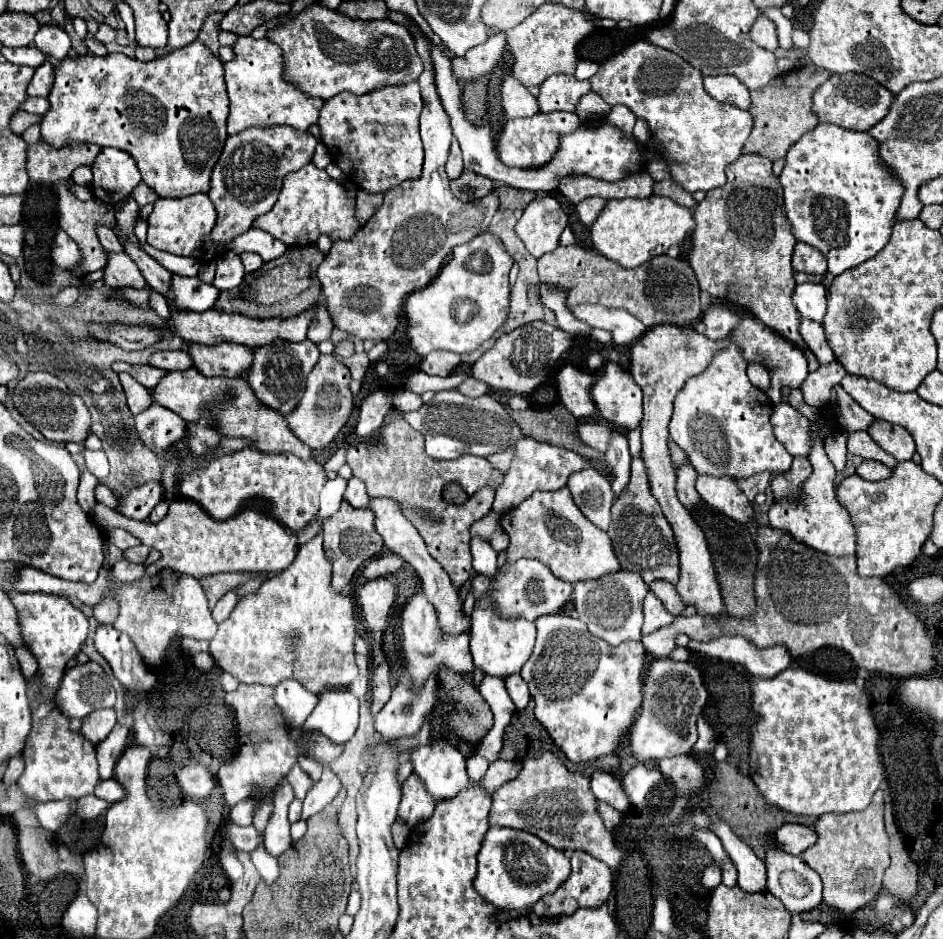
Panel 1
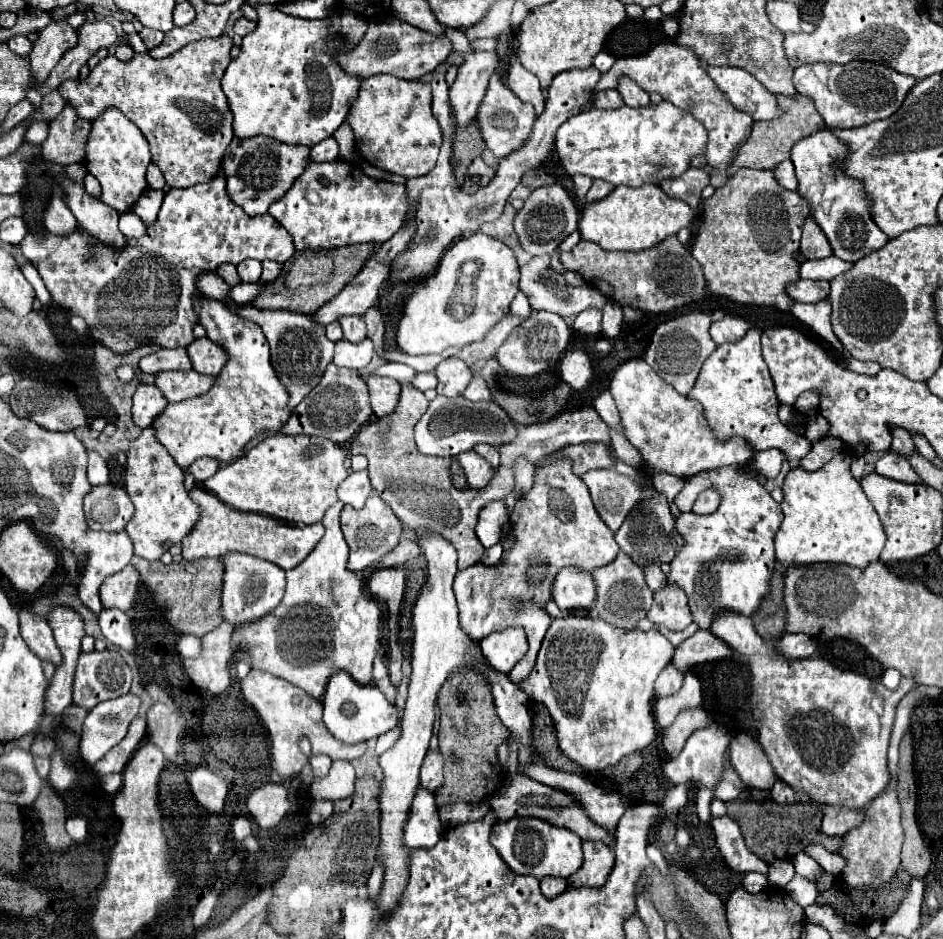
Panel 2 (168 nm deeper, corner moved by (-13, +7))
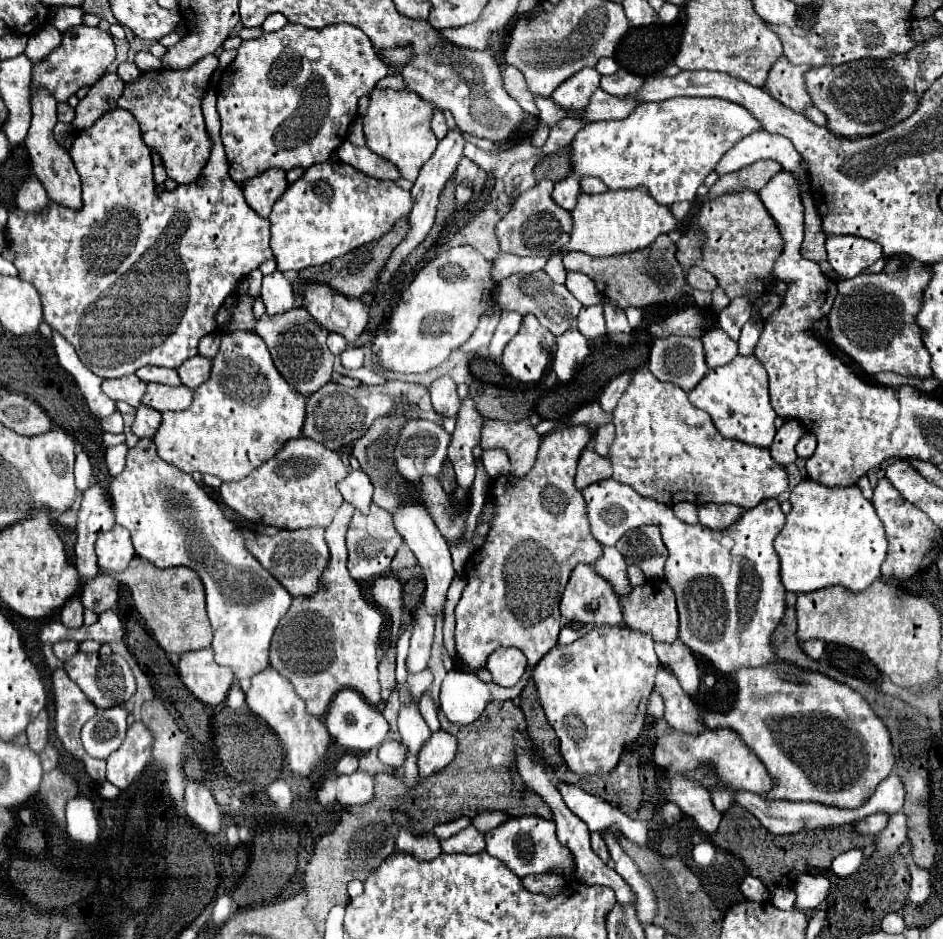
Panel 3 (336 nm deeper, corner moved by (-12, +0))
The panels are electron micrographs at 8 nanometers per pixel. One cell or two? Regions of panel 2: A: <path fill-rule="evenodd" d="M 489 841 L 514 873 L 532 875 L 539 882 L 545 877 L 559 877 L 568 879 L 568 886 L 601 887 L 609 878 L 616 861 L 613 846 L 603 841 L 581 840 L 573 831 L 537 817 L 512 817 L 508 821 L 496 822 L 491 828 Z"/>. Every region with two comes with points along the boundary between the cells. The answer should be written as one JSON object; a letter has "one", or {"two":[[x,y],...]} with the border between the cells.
{"A":{"two":[[582,840],[582,863],[576,872],[567,878]]}}

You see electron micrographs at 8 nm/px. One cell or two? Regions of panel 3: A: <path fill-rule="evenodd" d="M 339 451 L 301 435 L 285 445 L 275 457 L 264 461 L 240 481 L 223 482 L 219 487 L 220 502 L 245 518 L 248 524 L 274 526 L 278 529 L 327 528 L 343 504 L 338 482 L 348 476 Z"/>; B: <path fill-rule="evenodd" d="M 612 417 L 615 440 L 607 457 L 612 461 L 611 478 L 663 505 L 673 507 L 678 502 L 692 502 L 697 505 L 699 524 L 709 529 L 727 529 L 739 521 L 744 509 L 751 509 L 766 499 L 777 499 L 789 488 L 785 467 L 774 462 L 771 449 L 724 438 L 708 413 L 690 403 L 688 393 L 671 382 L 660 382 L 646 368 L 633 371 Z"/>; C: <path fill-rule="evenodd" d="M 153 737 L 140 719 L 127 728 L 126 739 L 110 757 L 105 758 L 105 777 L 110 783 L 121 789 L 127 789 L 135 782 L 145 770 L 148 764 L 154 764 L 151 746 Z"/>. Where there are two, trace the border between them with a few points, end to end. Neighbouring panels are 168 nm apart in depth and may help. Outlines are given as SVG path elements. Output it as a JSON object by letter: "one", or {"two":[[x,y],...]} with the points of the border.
{"A":"one","B":{"two":[[697,505],[709,501],[730,502],[743,509]]},"C":"one"}

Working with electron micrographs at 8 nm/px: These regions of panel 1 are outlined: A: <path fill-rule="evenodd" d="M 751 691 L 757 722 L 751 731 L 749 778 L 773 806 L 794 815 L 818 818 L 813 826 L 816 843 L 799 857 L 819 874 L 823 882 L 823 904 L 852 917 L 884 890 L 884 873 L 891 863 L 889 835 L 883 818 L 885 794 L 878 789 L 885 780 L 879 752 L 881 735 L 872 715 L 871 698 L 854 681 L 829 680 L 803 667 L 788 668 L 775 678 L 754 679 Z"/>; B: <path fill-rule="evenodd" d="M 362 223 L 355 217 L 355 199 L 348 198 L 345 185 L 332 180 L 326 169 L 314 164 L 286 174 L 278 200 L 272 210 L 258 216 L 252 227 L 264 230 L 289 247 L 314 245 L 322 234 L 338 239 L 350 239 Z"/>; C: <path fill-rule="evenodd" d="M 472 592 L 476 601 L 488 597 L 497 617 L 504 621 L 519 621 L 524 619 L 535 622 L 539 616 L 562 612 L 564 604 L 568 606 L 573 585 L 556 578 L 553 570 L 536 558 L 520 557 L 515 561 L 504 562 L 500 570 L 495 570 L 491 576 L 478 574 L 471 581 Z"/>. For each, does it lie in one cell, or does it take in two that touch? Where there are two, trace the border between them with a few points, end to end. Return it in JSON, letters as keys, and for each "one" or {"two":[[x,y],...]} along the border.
{"A":{"two":[[878,789],[864,809],[840,813],[827,812],[817,817]]},"B":"one","C":"one"}

